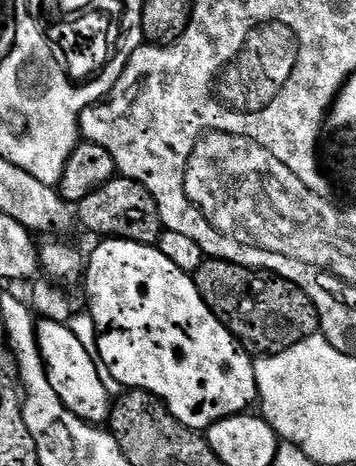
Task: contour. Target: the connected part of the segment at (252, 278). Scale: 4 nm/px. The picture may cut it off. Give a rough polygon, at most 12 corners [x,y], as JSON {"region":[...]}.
{"region":[[206,259],[206,307],[252,355],[320,333],[306,291]]}

